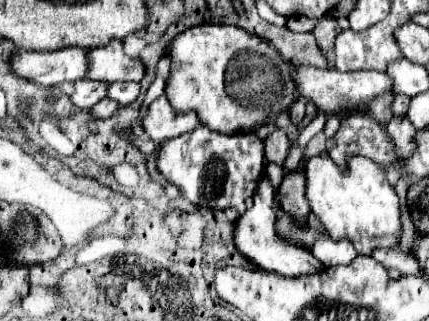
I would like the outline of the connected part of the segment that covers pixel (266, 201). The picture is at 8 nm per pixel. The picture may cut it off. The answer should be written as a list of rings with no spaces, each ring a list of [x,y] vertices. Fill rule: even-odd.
[[[262,178],[258,184],[258,190],[254,194],[254,206],[250,210],[246,210],[238,222],[236,222],[236,246],[242,254],[246,254],[256,266],[268,270],[268,272],[276,272],[280,276],[310,276],[320,272],[324,266],[320,260],[316,260],[312,256],[312,252],[302,250],[302,248],[294,248],[288,242],[284,242],[282,238],[278,238],[276,230],[274,230],[274,222],[276,222],[276,212],[274,212],[274,188],[270,178]]]

